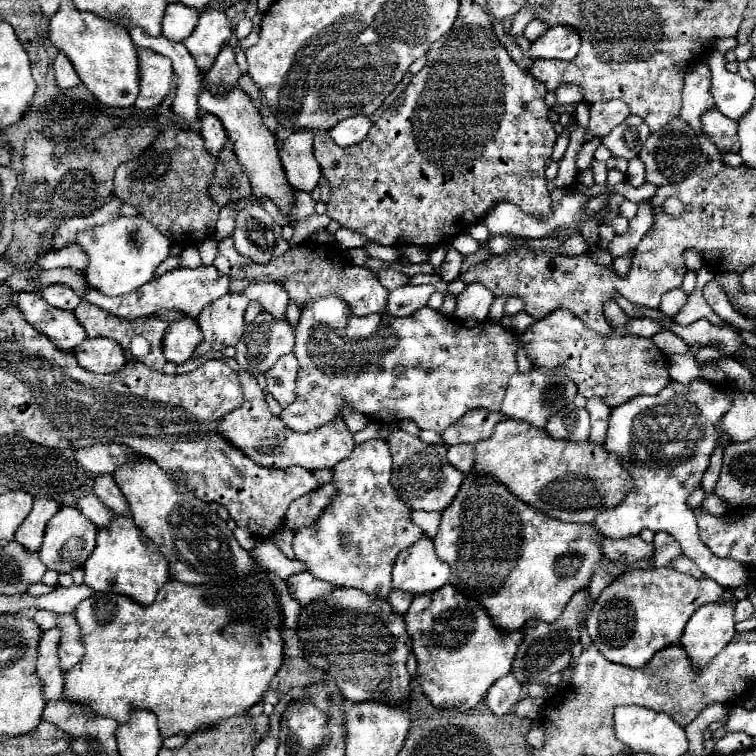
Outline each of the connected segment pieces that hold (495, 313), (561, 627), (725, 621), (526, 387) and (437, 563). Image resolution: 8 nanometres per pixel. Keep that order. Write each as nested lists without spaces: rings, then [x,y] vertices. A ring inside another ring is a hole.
[[[502,295],[500,299],[494,299],[494,303],[490,307],[490,315],[488,315],[492,321],[500,321],[504,317],[504,305],[506,305],[506,301],[508,301],[508,295]]]
[[[582,589],[568,601],[560,619],[556,619],[552,623],[544,623],[540,619],[530,619],[524,625],[524,639],[522,639],[522,645],[518,647],[518,653],[512,663],[512,675],[516,675],[516,679],[520,683],[530,683],[530,681],[546,683],[552,673],[560,673],[566,667],[566,663],[572,659],[572,653],[570,653],[572,645],[578,643],[578,621],[582,617],[586,617],[590,613],[590,609],[592,609],[592,603],[588,601],[588,591]]]
[[[710,603],[700,607],[688,621],[680,645],[696,673],[700,673],[716,653],[734,637],[734,603]]]
[[[532,367],[530,373],[524,373],[524,375],[516,373],[510,377],[510,385],[500,411],[510,419],[524,421],[536,429],[544,429],[548,419],[558,411],[562,411],[564,407],[568,407],[574,401],[574,397],[576,397],[574,381],[562,381],[560,371],[546,373],[546,371],[540,371],[538,367]]]
[[[422,537],[416,545],[396,557],[392,569],[392,589],[412,595],[438,591],[448,583],[450,567],[434,553],[430,537]]]

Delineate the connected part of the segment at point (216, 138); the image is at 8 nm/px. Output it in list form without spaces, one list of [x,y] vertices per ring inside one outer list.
[[[204,113],[200,121],[202,121],[202,125],[200,125],[200,135],[202,135],[202,139],[204,139],[204,147],[206,147],[206,151],[208,151],[210,155],[218,157],[218,153],[222,151],[222,147],[224,147],[224,143],[226,143],[226,131],[224,131],[220,119],[212,117],[210,113]]]

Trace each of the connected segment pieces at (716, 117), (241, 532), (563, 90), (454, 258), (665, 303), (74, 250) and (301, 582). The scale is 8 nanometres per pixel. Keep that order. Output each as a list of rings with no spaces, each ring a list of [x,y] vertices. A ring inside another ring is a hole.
[[[710,109],[702,121],[704,131],[722,153],[738,153],[738,123],[732,123],[732,119],[720,115],[716,109]]]
[[[240,527],[240,529],[236,529],[234,531],[234,537],[236,537],[236,541],[246,549],[246,551],[250,551],[254,545],[254,537],[252,537],[252,533],[250,533],[250,529],[246,529],[246,527]]]
[[[558,87],[556,97],[558,97],[560,105],[570,105],[570,103],[580,103],[582,101],[580,87]]]
[[[450,247],[450,249],[446,251],[444,263],[440,265],[440,271],[438,271],[438,275],[442,277],[442,281],[450,283],[450,281],[454,281],[454,279],[460,275],[462,259],[464,259],[464,255],[462,255],[462,253],[458,253],[456,249],[452,249],[452,247]]]
[[[672,289],[662,297],[660,311],[666,313],[668,317],[674,317],[680,311],[680,307],[686,303],[686,299],[688,299],[688,295],[682,289]]]
[[[68,245],[62,251],[50,251],[50,253],[42,255],[30,267],[34,267],[34,269],[56,269],[56,267],[76,267],[76,269],[84,269],[86,265],[88,265],[88,259],[80,251],[80,245]]]
[[[308,571],[298,573],[298,575],[290,575],[290,579],[286,581],[286,587],[288,587],[288,591],[292,593],[292,597],[300,605],[308,605],[308,603],[312,603],[312,601],[328,595],[334,589],[334,585],[322,583],[320,579],[316,579]]]

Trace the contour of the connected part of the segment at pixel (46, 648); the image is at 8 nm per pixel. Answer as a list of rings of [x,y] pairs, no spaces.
[[[54,627],[46,631],[38,643],[38,665],[36,665],[36,675],[42,681],[44,687],[44,699],[46,703],[62,699],[62,669],[58,663],[56,647],[58,647],[60,631]]]

